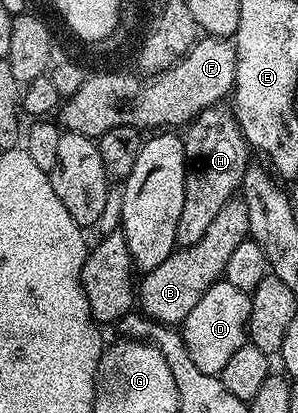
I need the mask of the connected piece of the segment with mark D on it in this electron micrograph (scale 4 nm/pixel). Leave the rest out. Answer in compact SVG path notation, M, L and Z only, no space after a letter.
M227 281L216 282L199 296L199 304L187 312L187 320L181 323L179 333L199 372L220 376L231 356L243 348L249 337L249 317L251 316L251 294L248 290L235 288Z

